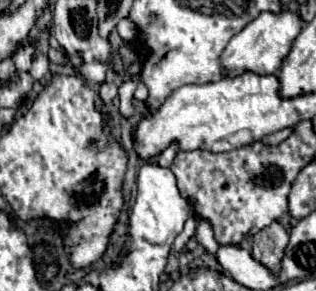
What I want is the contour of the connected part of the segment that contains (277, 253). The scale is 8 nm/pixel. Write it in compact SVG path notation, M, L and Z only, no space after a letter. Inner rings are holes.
M276 221L264 229L260 229L254 235L254 247L252 247L252 255L264 263L268 269L278 271L280 269L280 261L284 255L284 247L288 245L288 231Z

